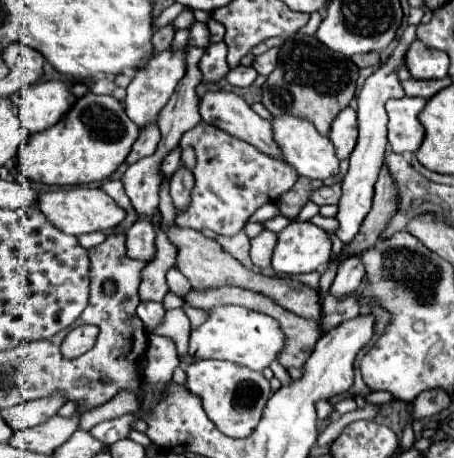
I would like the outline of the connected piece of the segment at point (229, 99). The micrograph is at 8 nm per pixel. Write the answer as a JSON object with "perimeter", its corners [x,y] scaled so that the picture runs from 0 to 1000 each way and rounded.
{"perimeter":[[[476,197],[476,201],[454,201],[449,210],[441,210],[436,218],[436,231],[441,231],[441,253],[454,271],[467,271],[467,275],[480,275],[485,284],[498,284],[502,293],[520,297],[520,301],[533,301],[551,314],[559,314],[568,328],[595,336],[599,345],[621,345],[612,336],[612,319],[604,319],[604,301],[599,301],[599,284],[595,284],[595,266],[573,258],[551,231],[546,223],[515,205],[515,201],[493,201],[493,197]]]}

